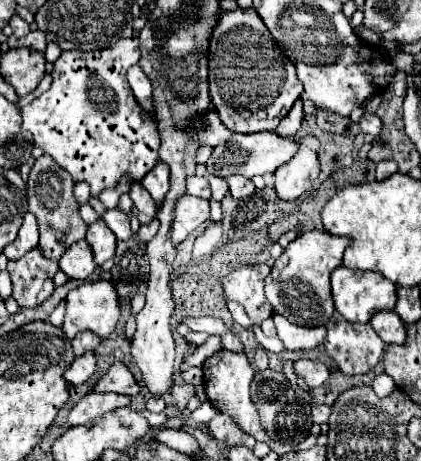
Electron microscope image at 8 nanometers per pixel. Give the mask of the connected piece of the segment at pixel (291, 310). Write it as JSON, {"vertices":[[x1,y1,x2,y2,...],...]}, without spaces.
{"vertices":[[307,231,291,241,283,255,275,261,269,277,265,279,265,293,271,307,287,321,301,327,319,327,333,315,333,299,329,277,341,265,343,253,349,247,349,237,333,237,327,231]]}

